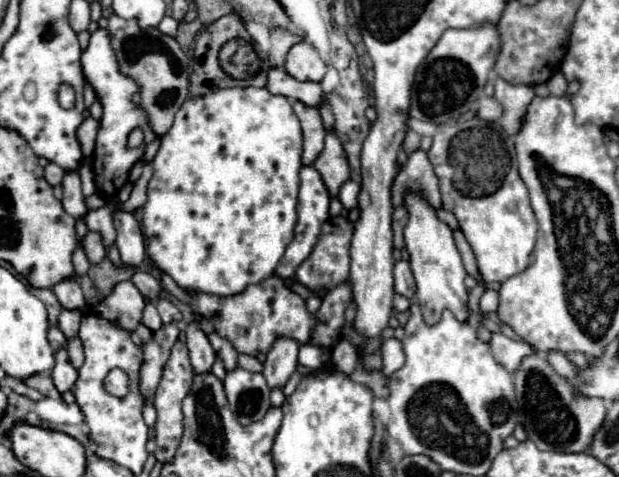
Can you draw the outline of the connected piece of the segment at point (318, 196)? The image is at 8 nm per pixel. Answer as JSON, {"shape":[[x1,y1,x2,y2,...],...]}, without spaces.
{"shape":[[302,165,302,169,300,169,300,195,298,195,298,221,296,221,296,227,294,227,294,239,288,245,288,257,282,257,276,271,274,271,276,277,280,277,280,279,294,277,302,259,306,259,306,255,310,255,310,251,314,249,314,243,318,243,320,229,330,217,328,209,330,209,330,193,328,193,320,173,314,167]]}

